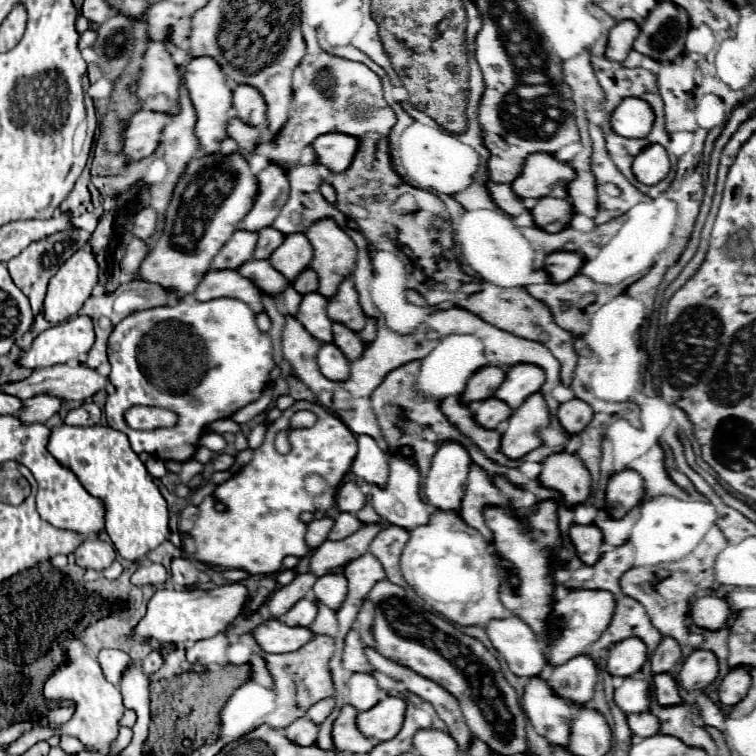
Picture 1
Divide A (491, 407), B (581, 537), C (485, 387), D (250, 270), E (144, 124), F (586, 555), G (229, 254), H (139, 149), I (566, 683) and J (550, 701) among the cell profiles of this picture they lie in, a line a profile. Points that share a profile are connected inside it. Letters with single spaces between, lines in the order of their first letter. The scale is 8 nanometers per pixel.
A
B F
C
D
E H
G
I
J

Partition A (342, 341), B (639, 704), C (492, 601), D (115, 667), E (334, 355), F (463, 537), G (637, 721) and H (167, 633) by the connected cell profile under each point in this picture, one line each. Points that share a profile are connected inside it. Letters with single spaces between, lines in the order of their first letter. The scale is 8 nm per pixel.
A
B
C F
D
E
G
H

